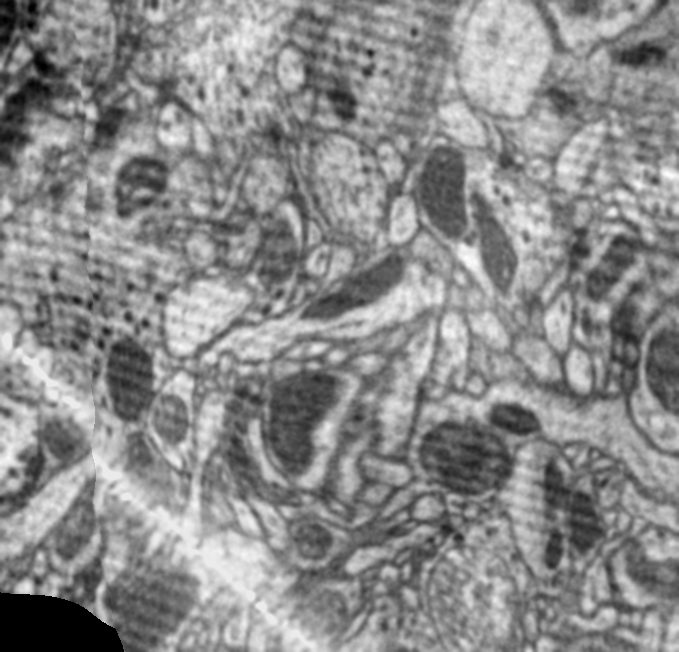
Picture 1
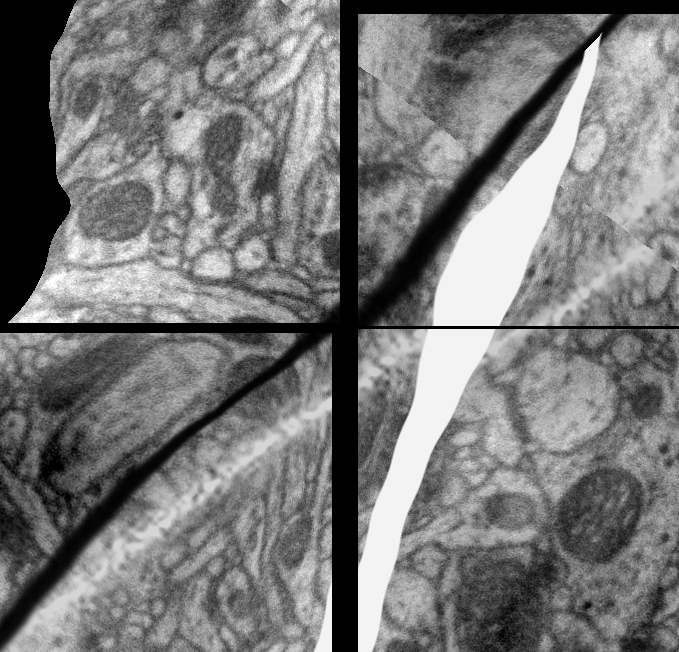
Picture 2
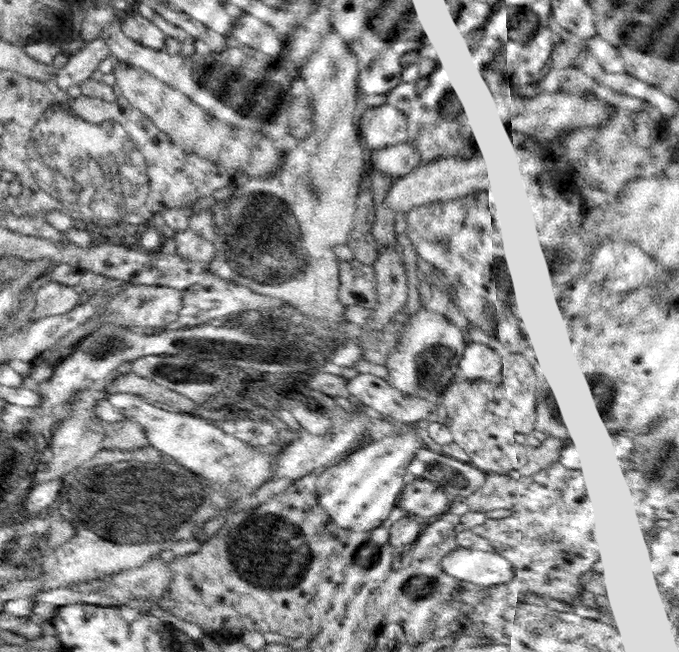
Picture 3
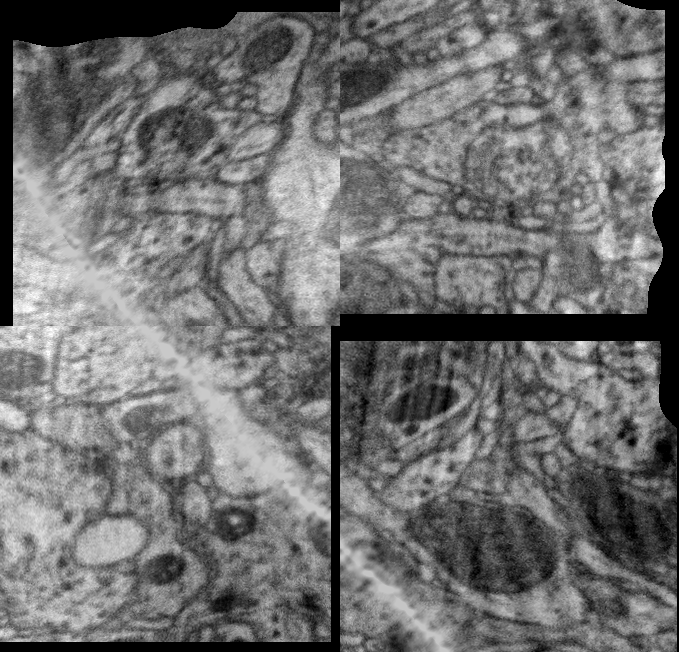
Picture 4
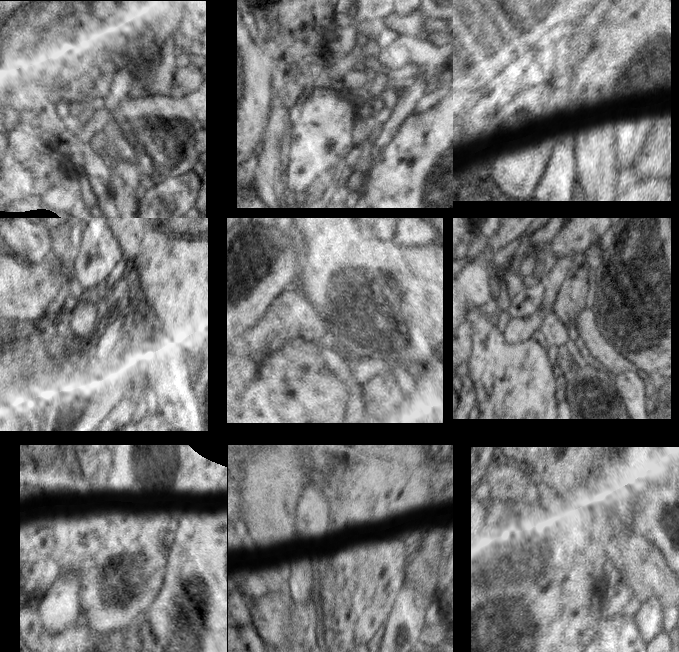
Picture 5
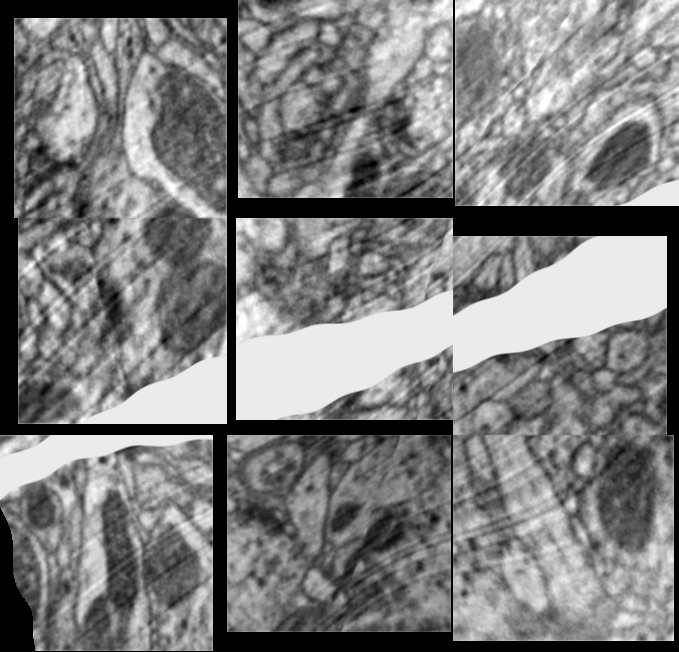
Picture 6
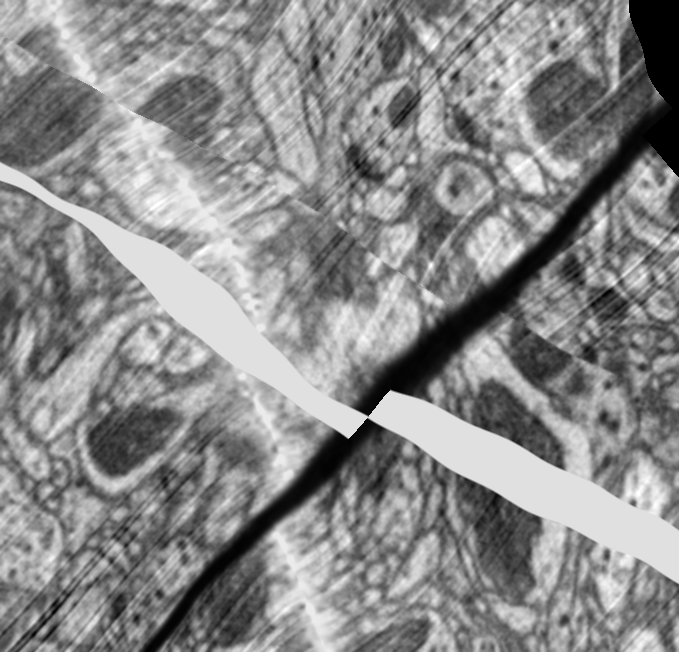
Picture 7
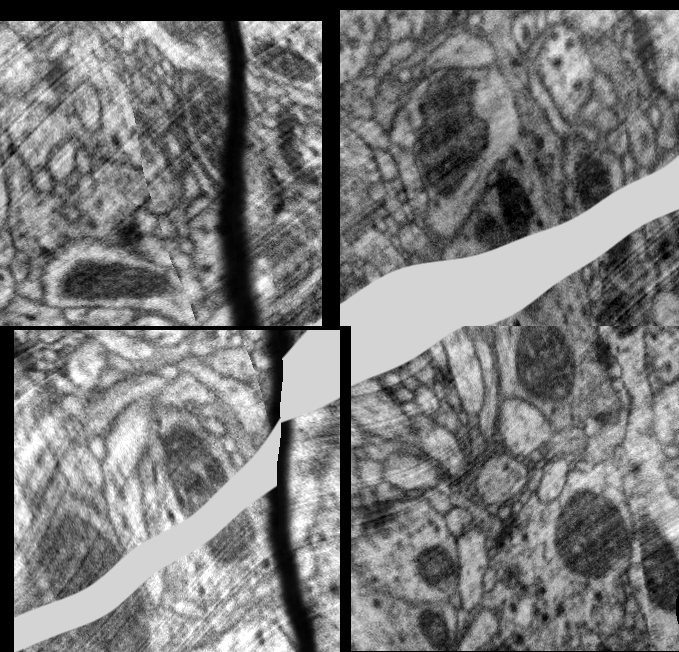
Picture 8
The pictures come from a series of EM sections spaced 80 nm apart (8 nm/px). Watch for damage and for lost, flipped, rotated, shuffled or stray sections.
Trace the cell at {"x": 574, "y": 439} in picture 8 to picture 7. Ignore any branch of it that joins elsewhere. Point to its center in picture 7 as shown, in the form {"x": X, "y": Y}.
{"x": 538, "y": 219}

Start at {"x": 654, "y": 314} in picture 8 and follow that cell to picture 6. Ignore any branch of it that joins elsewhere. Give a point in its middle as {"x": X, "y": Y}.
{"x": 27, "y": 276}

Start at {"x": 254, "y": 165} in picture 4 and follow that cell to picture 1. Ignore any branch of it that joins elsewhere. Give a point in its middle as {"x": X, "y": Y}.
{"x": 556, "y": 326}

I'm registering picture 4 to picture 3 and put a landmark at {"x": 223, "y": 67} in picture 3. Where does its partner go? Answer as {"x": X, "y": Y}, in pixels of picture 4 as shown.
{"x": 377, "y": 62}

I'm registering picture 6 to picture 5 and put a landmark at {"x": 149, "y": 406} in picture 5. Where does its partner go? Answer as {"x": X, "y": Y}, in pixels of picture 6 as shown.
{"x": 266, "y": 188}

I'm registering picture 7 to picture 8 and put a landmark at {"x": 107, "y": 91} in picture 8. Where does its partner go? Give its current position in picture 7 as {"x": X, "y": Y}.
{"x": 158, "y": 598}

